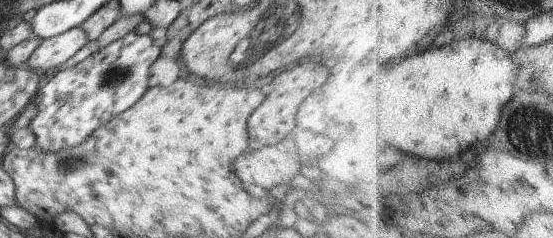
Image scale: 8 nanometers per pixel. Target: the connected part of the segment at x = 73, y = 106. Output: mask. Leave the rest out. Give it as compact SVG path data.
M129 32L75 67L61 70L39 88L33 99L39 113L29 125L37 137L35 146L50 152L75 147L85 142L99 126L137 103L149 86L149 68L161 53L153 40L149 34Z

